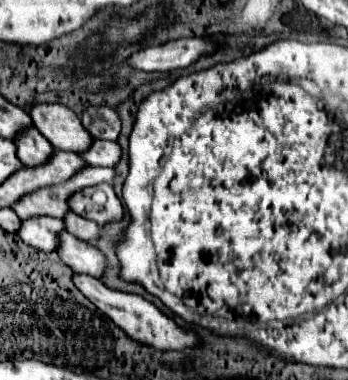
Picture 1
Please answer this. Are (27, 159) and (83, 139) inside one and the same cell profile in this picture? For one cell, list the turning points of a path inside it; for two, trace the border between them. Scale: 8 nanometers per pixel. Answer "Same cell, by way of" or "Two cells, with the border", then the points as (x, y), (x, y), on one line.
Two cells, with the border (33, 126), (36, 129), (38, 129), (38, 131), (40, 131), (40, 133), (51, 143), (51, 146), (53, 148)

